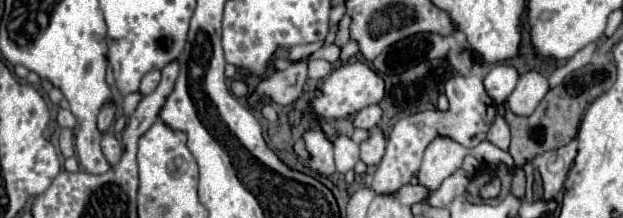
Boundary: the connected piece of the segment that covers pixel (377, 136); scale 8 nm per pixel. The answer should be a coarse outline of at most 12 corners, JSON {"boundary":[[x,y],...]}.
{"boundary":[[380,127],[360,143],[360,159],[378,165],[386,151],[386,139]]}

